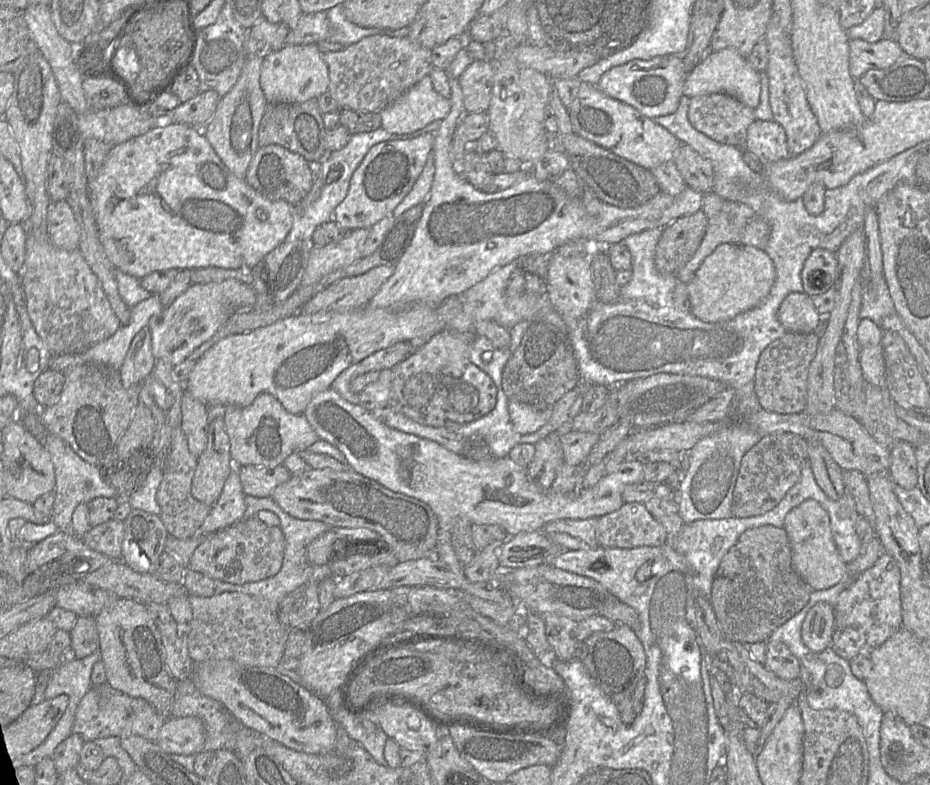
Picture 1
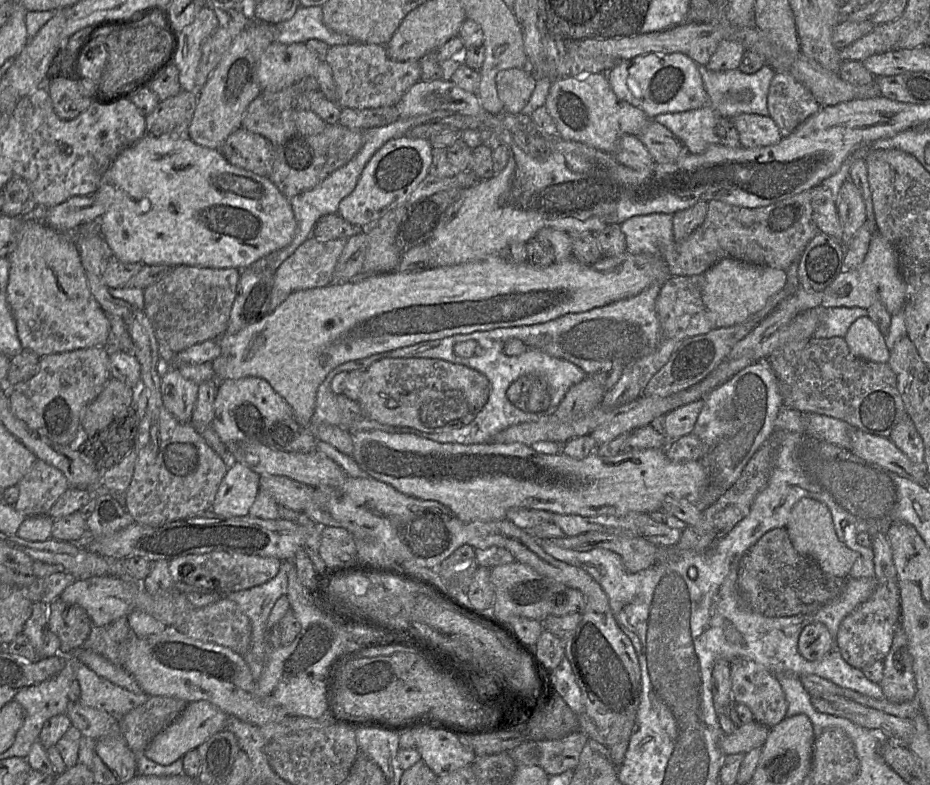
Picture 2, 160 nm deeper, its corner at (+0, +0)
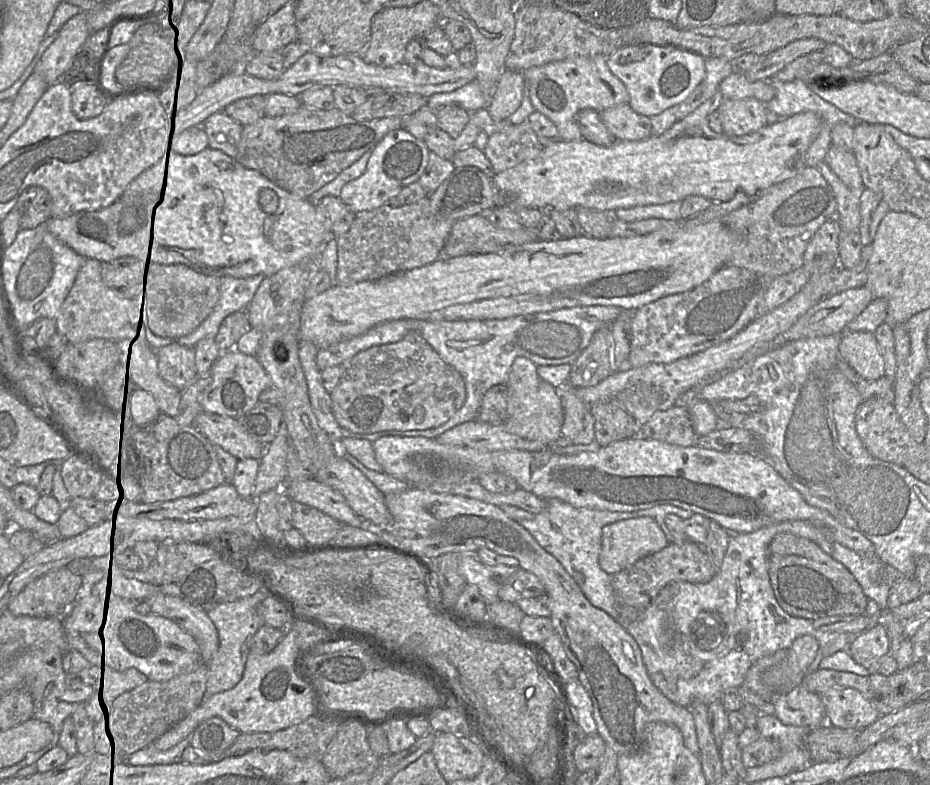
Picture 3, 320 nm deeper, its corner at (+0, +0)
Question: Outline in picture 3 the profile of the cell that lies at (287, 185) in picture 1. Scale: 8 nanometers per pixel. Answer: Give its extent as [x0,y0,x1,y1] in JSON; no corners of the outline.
[204,112,243,158]

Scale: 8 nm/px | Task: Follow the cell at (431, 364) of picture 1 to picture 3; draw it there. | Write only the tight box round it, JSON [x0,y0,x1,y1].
[330,332,465,434]

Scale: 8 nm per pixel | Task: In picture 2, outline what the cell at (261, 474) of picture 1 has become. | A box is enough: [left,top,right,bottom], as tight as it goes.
[259,475,314,512]

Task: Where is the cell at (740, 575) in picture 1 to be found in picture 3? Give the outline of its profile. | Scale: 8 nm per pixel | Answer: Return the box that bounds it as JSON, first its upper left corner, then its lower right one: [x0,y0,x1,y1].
[768,532,868,617]

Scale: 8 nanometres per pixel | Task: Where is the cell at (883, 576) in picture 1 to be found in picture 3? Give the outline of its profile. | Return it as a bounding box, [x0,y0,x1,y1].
[847,625,889,674]

